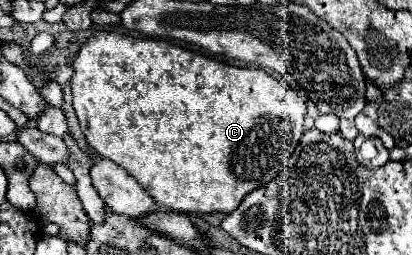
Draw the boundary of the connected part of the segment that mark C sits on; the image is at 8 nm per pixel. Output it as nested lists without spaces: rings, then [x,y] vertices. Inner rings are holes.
[[[95,32],[77,52],[77,58],[73,62],[75,74],[71,80],[71,88],[73,88],[73,108],[79,116],[79,124],[81,124],[81,132],[87,138],[87,144],[103,158],[113,160],[115,164],[119,164],[121,168],[125,168],[137,182],[141,182],[141,186],[149,192],[149,196],[163,208],[167,210],[175,210],[175,212],[183,212],[183,214],[207,214],[207,212],[233,212],[241,200],[253,192],[255,188],[267,184],[269,180],[273,180],[279,174],[279,166],[281,162],[291,156],[291,152],[297,148],[299,138],[303,136],[303,118],[305,118],[305,110],[307,104],[301,96],[297,96],[297,92],[293,88],[289,88],[287,84],[275,80],[271,74],[267,74],[265,70],[259,68],[237,68],[231,64],[219,64],[213,58],[207,58],[203,54],[197,54],[193,50],[187,48],[179,48],[179,46],[171,46],[165,40],[151,40],[151,38],[133,38],[133,36],[125,36],[119,32]]]

